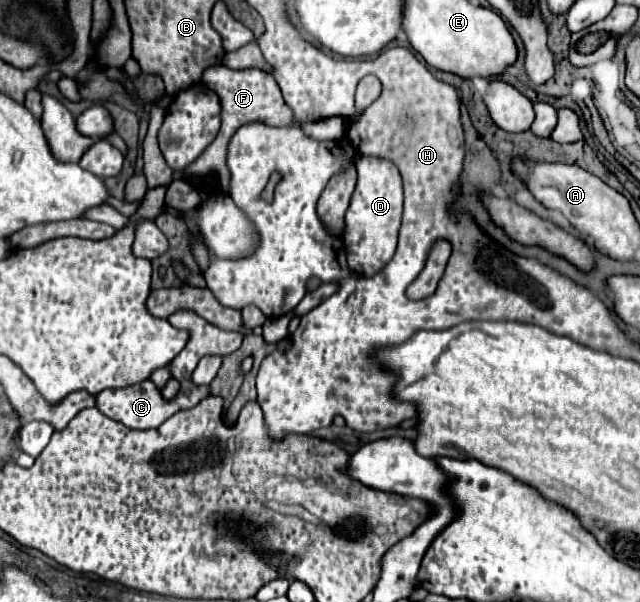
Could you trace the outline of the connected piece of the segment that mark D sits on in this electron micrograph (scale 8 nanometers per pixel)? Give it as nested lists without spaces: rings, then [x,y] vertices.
[[[357,156],[355,168],[359,172],[357,188],[347,210],[347,228],[345,228],[345,250],[347,264],[353,274],[371,276],[377,274],[395,254],[397,234],[403,214],[403,184],[397,166],[385,158]]]

